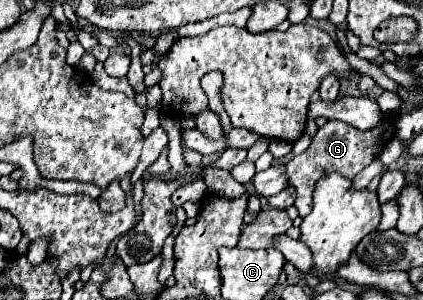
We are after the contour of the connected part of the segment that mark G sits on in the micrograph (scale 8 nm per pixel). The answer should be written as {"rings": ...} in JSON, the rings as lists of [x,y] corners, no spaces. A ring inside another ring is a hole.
{"rings":[[[384,117],[384,121],[370,129],[370,131],[360,131],[344,121],[328,121],[324,127],[320,127],[310,143],[310,147],[296,155],[294,159],[288,161],[286,165],[286,173],[290,177],[290,183],[296,189],[296,203],[294,207],[298,209],[300,217],[306,217],[312,209],[312,191],[314,185],[320,177],[328,175],[328,173],[340,173],[348,179],[354,179],[364,167],[368,167],[382,151],[382,147],[394,137],[394,117]]]}

